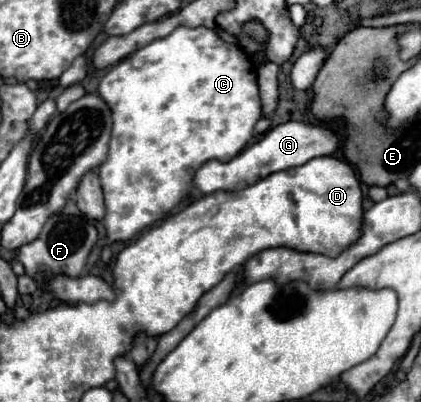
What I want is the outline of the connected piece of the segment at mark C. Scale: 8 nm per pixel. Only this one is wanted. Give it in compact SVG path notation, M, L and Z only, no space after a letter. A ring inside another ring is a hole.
M177 27L169 37L157 39L123 61L99 83L99 95L109 103L113 131L105 163L99 167L101 187L105 195L105 229L107 235L97 243L87 259L87 271L101 257L101 249L113 241L129 241L155 221L163 219L173 207L185 201L193 191L193 175L205 161L229 161L245 149L253 137L253 127L261 119L261 101L257 87L257 71L247 53L239 45L229 45L207 27Z

